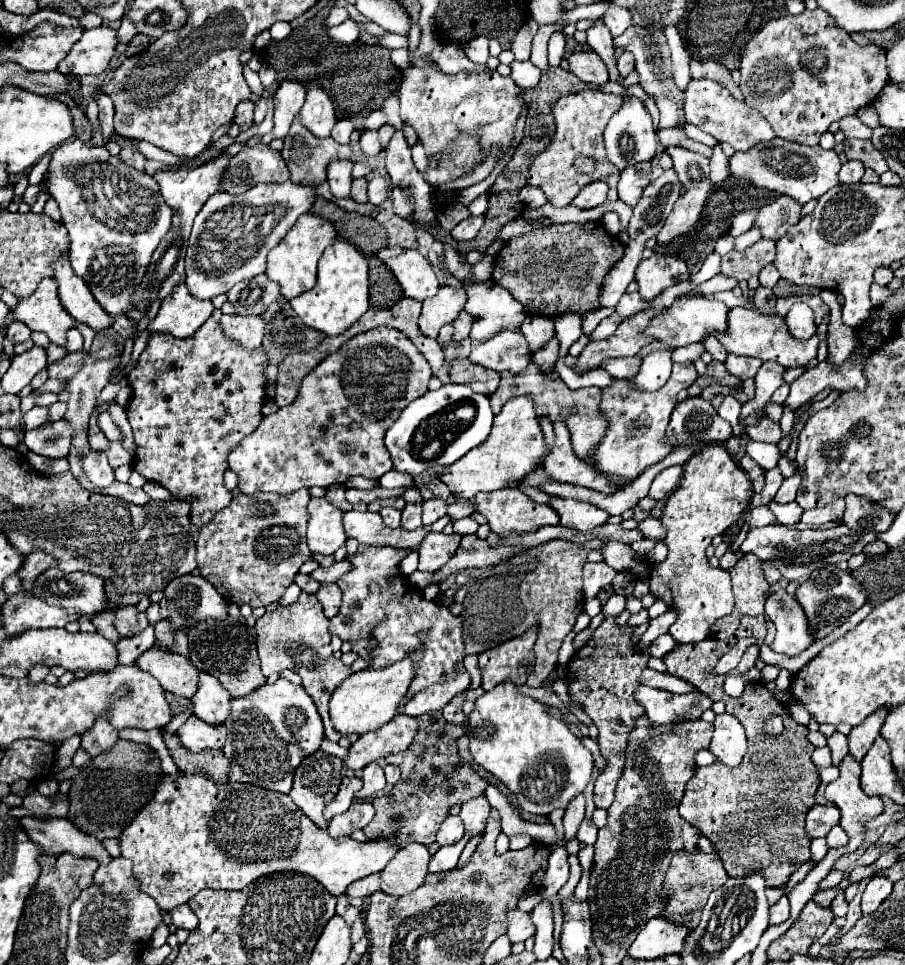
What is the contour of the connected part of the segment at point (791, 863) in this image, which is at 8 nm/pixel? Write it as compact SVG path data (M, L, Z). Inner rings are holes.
M704 639L700 643L680 645L664 657L670 675L686 679L698 691L708 693L710 699L722 701L726 713L738 717L748 737L748 753L742 765L724 767L716 761L710 767L696 769L686 785L680 815L712 841L730 877L744 877L752 875L752 871L760 871L768 887L786 887L790 875L802 863L810 861L810 839L804 829L804 819L814 805L814 795L820 785L818 767L810 761L814 749L806 737L808 729L794 719L790 719L790 729L784 729L778 737L762 729L762 721L774 713L782 715L782 707L760 681L748 683L742 697L724 693L722 677L714 677L712 663L718 663L728 647L730 643Z

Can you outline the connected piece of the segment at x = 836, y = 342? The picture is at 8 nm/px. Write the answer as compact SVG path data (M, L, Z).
M822 289L820 298L830 307L830 323L828 323L828 361L834 369L838 369L852 349L858 343L856 329L842 323L842 308L838 302L836 291Z

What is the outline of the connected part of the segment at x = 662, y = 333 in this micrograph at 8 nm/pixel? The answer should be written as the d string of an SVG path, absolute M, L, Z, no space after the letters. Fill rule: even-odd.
M680 297L674 301L670 309L666 309L662 315L652 319L650 327L646 329L646 335L654 335L658 341L670 345L670 347L680 347L680 345L690 345L690 343L700 343L704 341L712 331L724 333L728 329L728 307L718 301L718 299L708 299L708 297Z

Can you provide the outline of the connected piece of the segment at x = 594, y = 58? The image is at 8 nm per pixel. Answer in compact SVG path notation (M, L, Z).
M584 51L584 53L574 53L568 57L570 71L582 79L584 83L596 83L604 85L608 81L608 71L602 63L602 59L594 51Z

